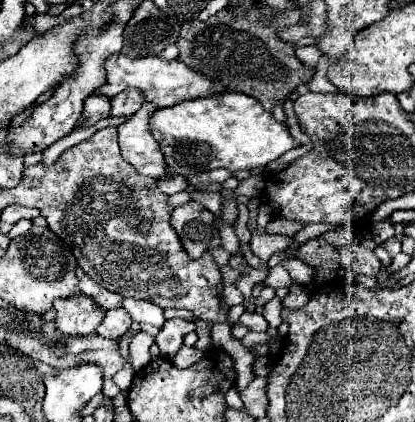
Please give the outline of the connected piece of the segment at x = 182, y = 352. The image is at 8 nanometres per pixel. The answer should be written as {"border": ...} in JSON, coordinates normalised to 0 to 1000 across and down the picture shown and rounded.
{"border":[[[436,822],[436,827],[427,832],[427,841],[417,846],[417,860],[422,860],[427,870],[465,870],[465,865],[480,860],[489,846],[494,846],[494,836],[480,832],[480,827],[470,827],[470,822]]]}

